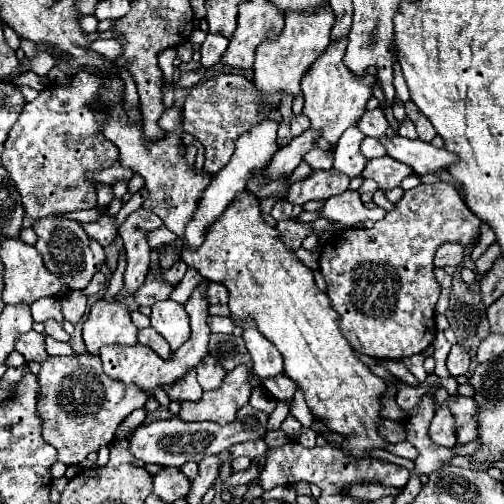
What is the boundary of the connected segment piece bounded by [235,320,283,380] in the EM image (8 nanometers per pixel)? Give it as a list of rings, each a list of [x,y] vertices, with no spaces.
[[[239,320],[235,324],[243,330],[245,346],[253,358],[253,374],[259,380],[283,374],[283,358],[279,350],[265,336],[257,332],[257,326],[253,324],[253,320]]]

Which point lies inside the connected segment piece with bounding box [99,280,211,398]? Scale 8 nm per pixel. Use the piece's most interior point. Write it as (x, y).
(139, 365)

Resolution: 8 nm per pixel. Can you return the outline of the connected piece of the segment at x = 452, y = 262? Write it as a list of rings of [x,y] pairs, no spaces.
[[[443,244],[439,246],[437,254],[435,254],[435,266],[445,268],[445,266],[459,266],[461,264],[461,252],[463,248],[459,244]]]

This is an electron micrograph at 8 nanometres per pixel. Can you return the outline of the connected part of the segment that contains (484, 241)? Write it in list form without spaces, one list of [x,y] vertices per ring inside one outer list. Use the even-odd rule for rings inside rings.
[[[481,222],[480,234],[479,241],[470,255],[470,258],[473,262],[480,258],[487,248],[495,243],[496,240],[494,232],[484,222]]]

